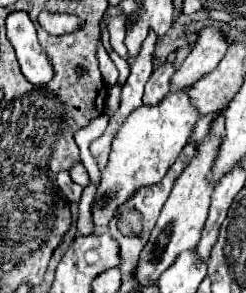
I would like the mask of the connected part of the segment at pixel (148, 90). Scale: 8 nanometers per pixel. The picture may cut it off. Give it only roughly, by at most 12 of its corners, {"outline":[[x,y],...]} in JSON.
{"outline":[[187,48],[177,50],[175,62],[153,70],[145,84],[143,102],[159,104],[167,94],[171,74],[187,58]]}

